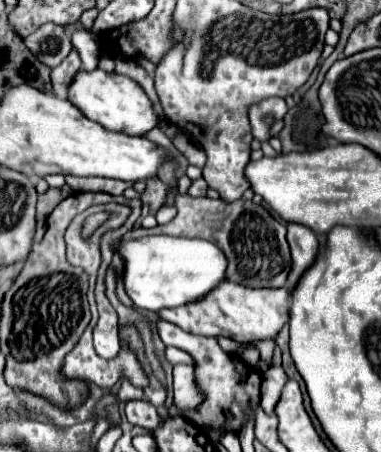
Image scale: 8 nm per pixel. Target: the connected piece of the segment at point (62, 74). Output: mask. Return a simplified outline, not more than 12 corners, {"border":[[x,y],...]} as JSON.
{"border":[[76,49],[52,69],[52,83],[68,85],[78,69]]}

